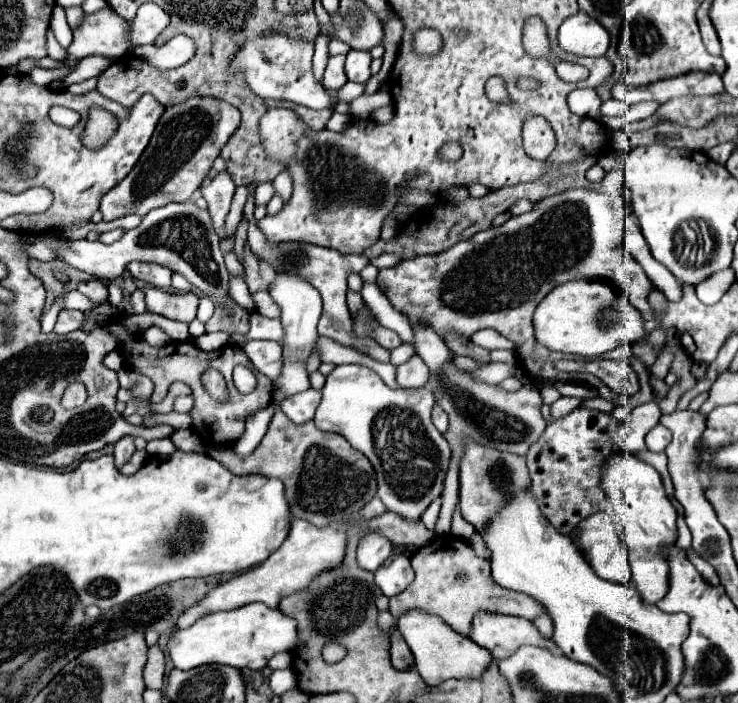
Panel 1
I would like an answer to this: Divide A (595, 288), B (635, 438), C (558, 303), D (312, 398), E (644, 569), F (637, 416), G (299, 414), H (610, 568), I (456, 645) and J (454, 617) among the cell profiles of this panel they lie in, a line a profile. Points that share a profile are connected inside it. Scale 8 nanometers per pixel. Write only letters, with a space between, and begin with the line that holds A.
A C
B F
D G
E
H
I
J

